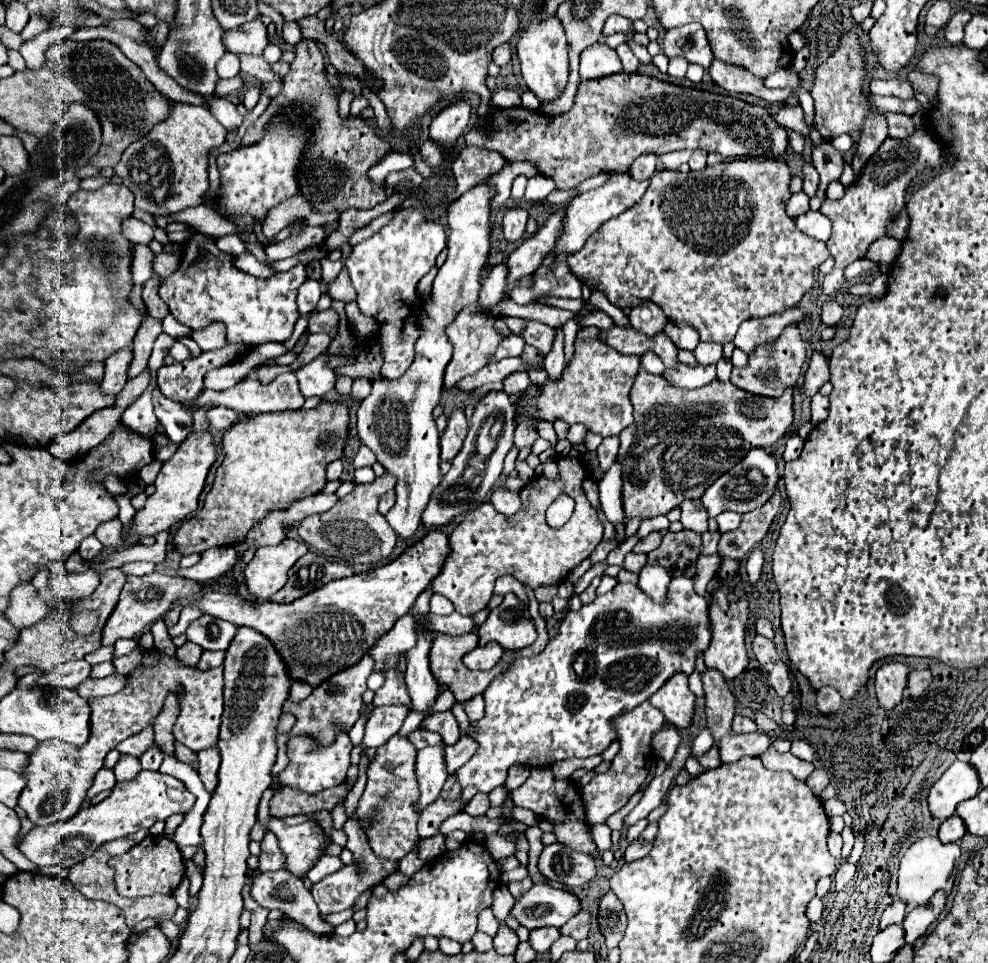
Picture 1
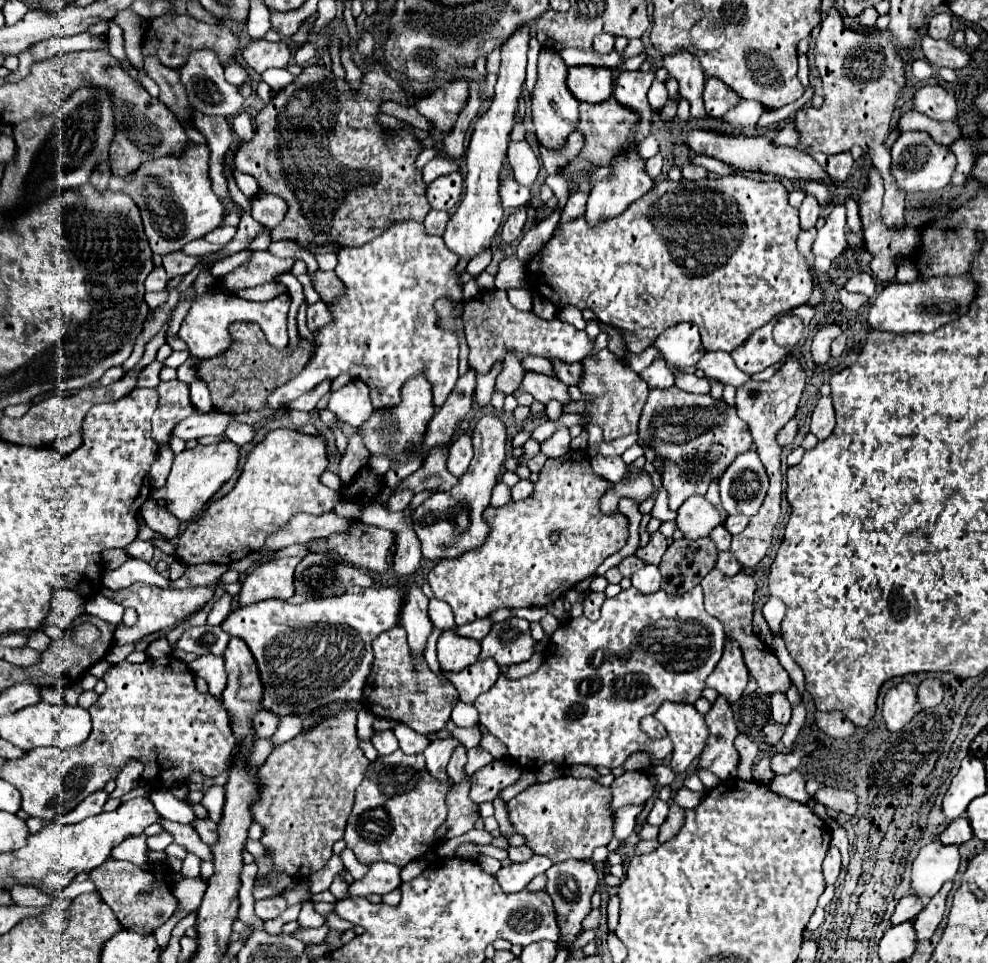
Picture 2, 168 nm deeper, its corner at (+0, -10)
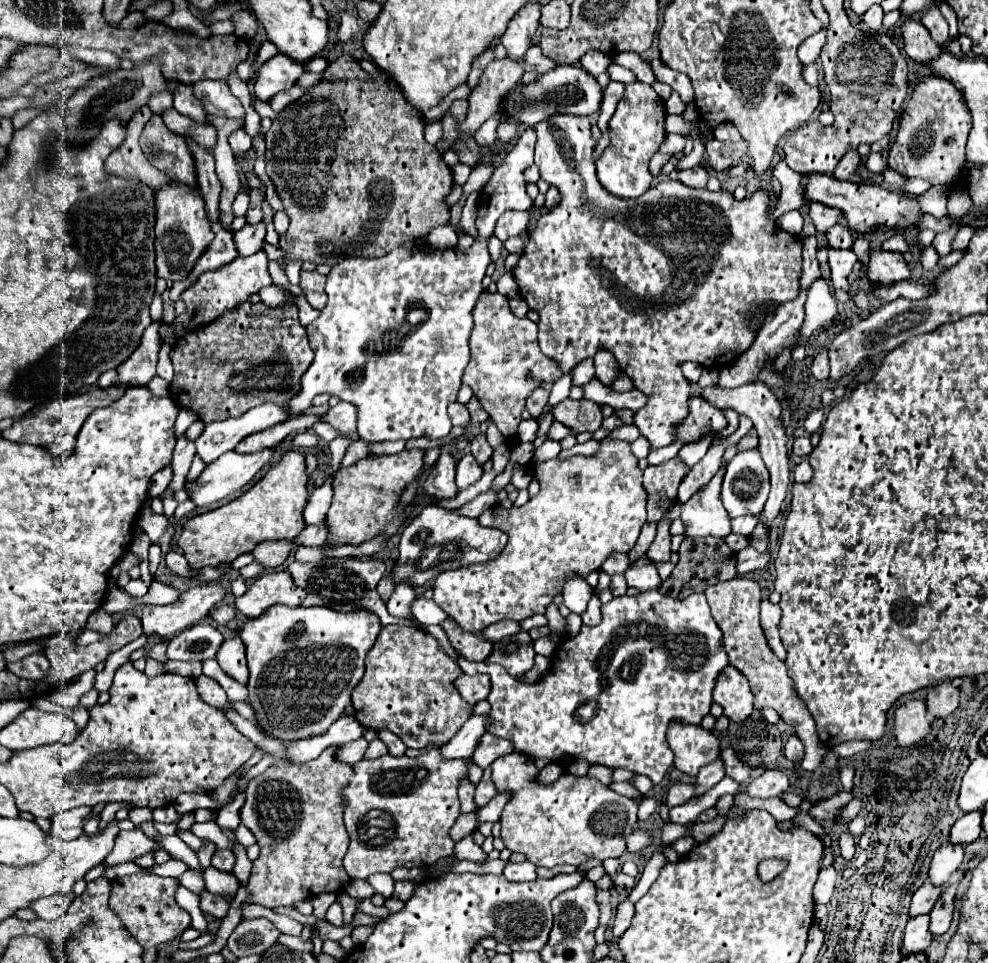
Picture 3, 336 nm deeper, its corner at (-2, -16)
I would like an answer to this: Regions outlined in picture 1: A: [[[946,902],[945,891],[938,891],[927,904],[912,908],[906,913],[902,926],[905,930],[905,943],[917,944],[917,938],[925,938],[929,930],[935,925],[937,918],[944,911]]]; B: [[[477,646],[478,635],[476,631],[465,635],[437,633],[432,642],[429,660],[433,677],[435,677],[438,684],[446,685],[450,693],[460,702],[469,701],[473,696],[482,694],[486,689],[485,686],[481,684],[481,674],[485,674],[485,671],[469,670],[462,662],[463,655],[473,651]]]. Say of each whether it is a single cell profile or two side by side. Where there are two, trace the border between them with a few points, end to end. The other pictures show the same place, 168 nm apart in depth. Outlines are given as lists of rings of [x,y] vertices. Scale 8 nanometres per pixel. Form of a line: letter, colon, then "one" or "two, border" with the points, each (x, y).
A: one
B: one

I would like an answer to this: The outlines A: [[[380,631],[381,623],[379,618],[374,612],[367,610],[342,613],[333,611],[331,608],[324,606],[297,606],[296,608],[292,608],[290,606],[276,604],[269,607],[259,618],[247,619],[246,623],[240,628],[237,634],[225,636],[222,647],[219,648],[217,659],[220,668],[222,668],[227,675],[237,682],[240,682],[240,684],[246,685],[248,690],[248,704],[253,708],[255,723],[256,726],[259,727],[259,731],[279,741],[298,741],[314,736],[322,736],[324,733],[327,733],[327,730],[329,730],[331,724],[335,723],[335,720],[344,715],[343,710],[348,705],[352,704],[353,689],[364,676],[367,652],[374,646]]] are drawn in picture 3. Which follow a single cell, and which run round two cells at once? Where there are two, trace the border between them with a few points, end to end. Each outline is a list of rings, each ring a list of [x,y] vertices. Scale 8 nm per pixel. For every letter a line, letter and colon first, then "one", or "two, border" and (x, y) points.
A: two, border (236, 634), (240, 637), (245, 649), (248, 669), (246, 684)

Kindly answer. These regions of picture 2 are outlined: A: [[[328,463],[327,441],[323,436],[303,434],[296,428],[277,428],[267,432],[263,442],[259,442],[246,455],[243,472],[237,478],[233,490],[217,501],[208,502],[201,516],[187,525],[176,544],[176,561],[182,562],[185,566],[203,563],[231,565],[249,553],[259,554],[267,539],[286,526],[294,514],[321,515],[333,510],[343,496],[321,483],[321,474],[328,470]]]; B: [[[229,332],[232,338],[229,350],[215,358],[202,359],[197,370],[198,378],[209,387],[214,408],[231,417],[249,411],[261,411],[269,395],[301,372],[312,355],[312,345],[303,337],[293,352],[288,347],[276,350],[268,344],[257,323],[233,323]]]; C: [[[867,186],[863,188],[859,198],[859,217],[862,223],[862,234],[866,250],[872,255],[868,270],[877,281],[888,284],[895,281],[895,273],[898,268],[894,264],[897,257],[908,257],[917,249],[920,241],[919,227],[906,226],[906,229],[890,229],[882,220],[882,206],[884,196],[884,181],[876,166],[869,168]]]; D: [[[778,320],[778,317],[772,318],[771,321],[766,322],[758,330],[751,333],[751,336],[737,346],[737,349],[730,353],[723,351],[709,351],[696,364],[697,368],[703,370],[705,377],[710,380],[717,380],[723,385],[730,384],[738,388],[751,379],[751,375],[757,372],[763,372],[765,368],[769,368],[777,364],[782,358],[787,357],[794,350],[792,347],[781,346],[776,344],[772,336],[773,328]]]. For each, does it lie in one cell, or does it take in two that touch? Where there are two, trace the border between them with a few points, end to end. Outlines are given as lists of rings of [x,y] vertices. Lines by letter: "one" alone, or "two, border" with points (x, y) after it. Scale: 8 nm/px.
A: one
B: one
C: one
D: two, border (730, 353), (731, 360), (745, 373), (750, 375)

